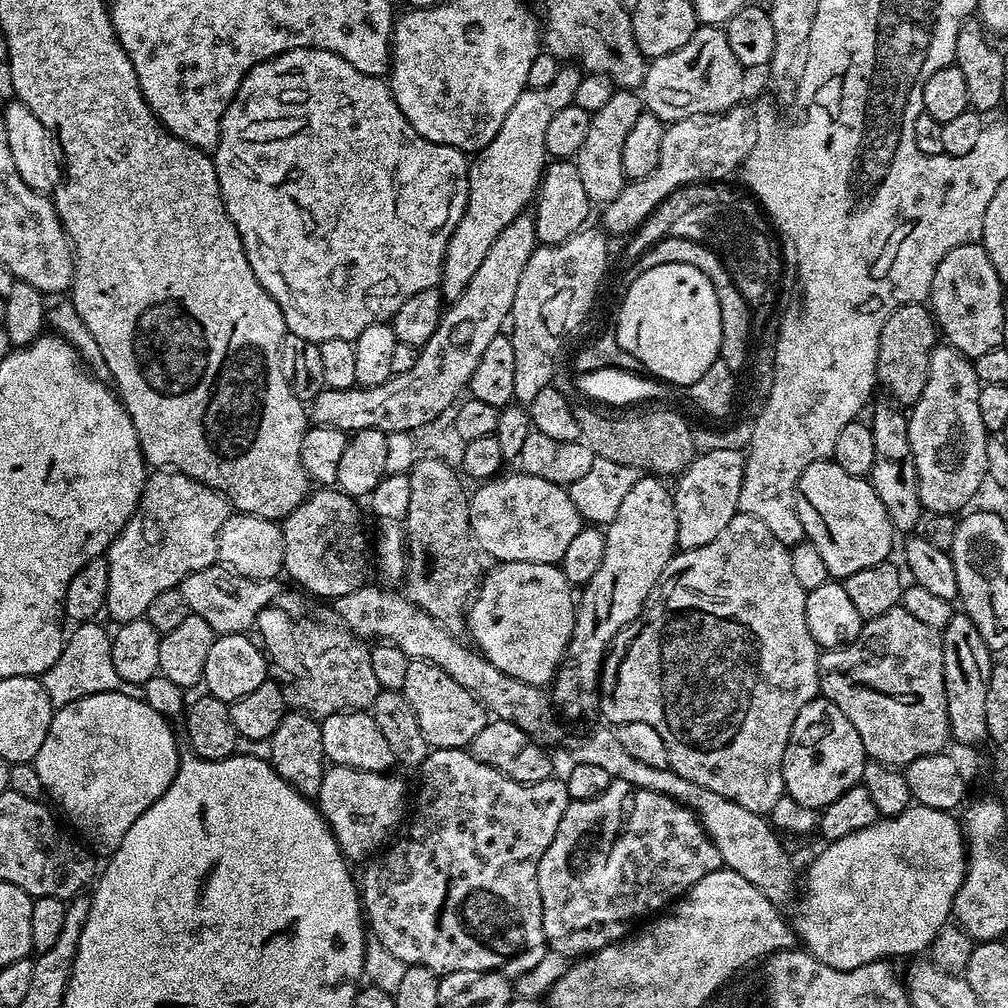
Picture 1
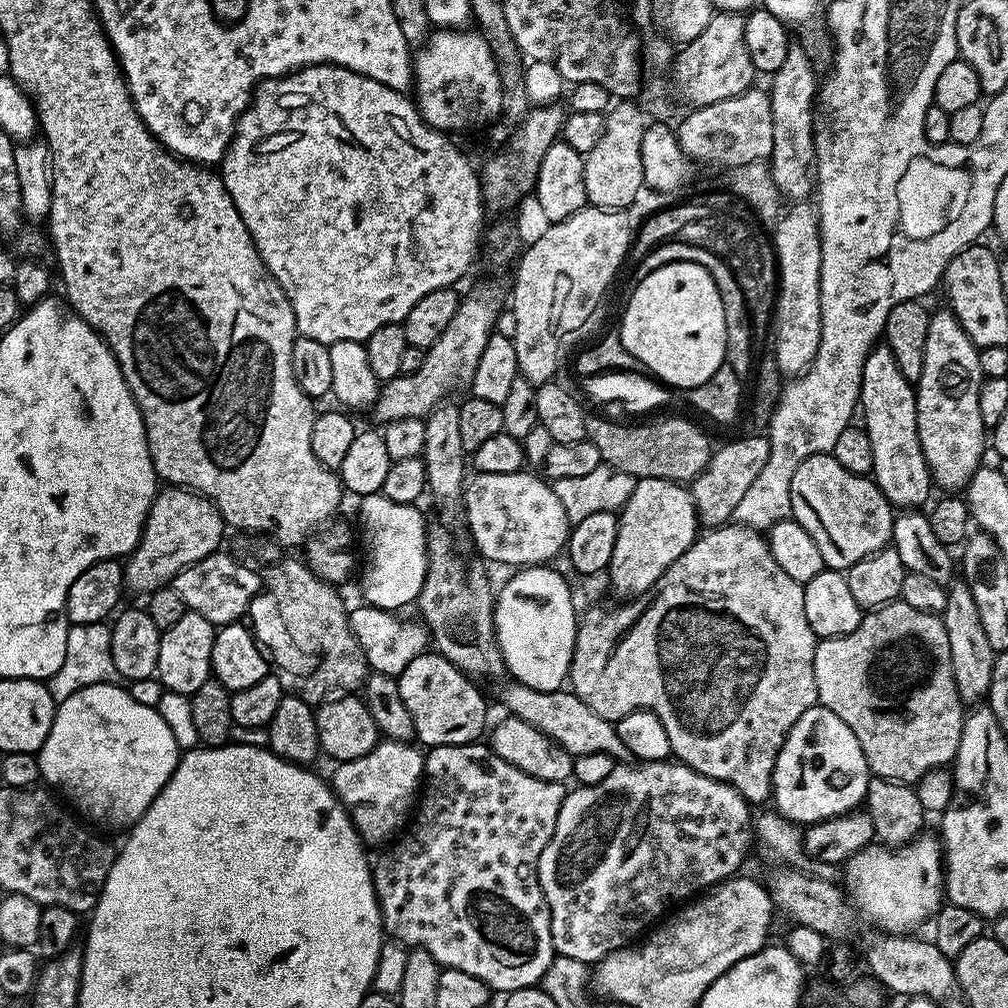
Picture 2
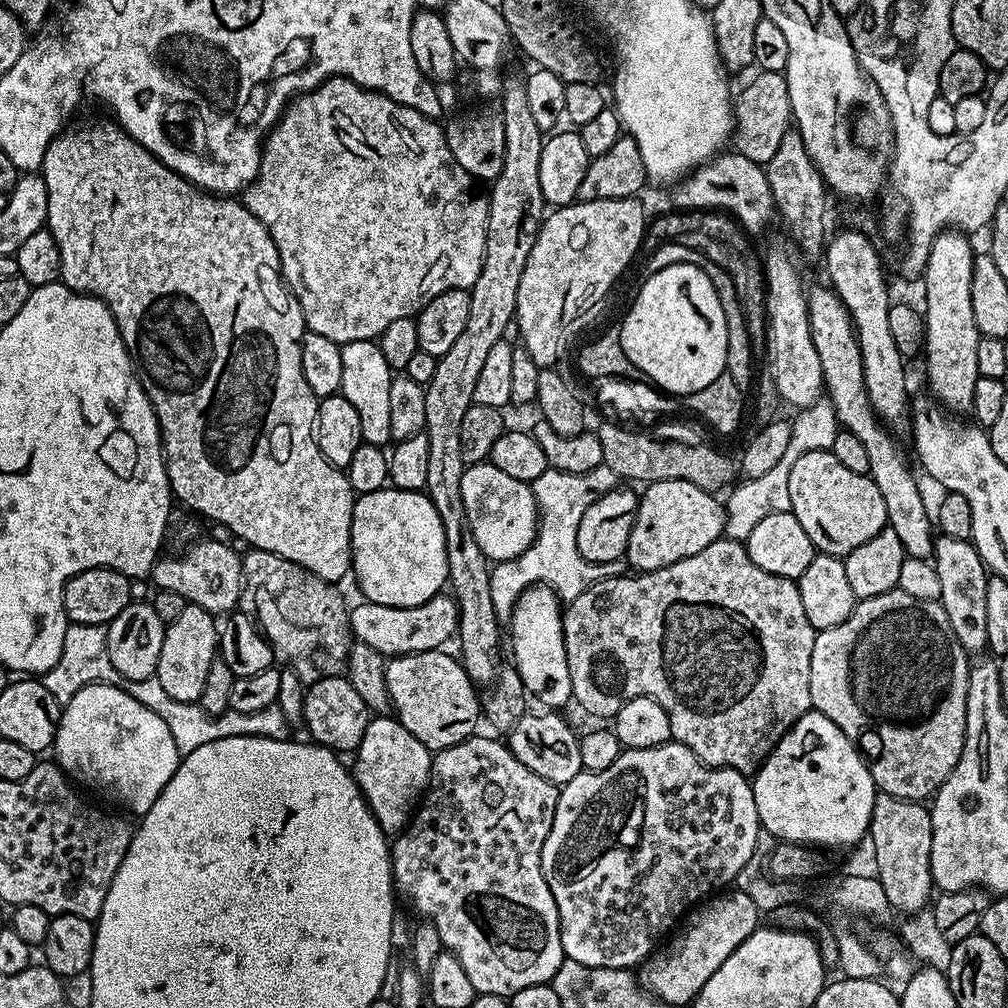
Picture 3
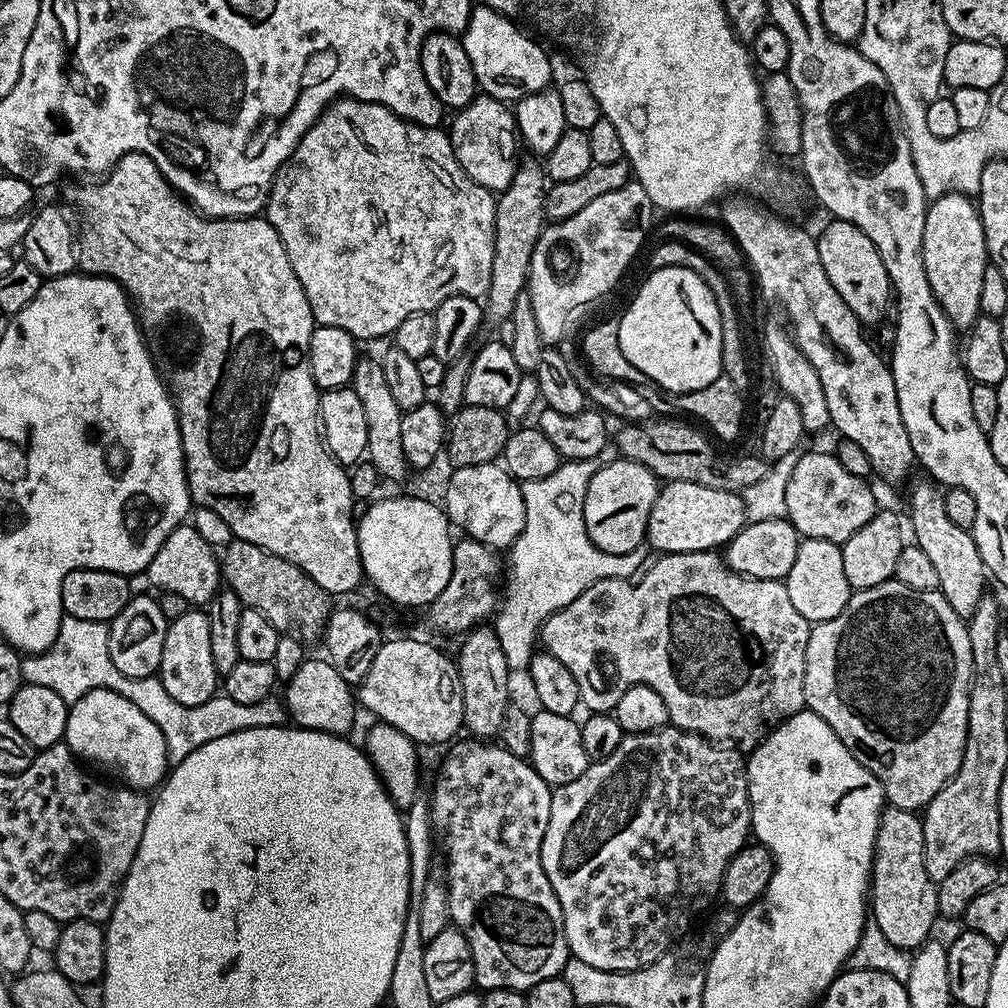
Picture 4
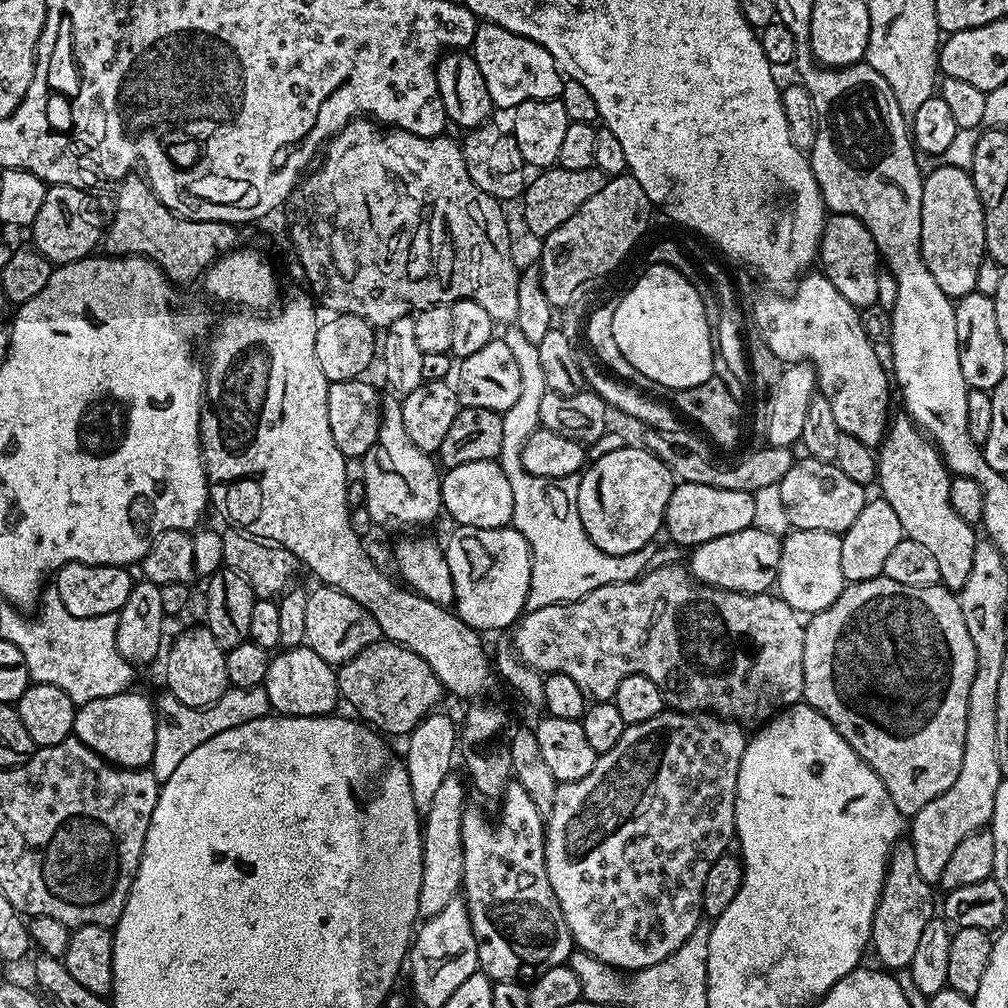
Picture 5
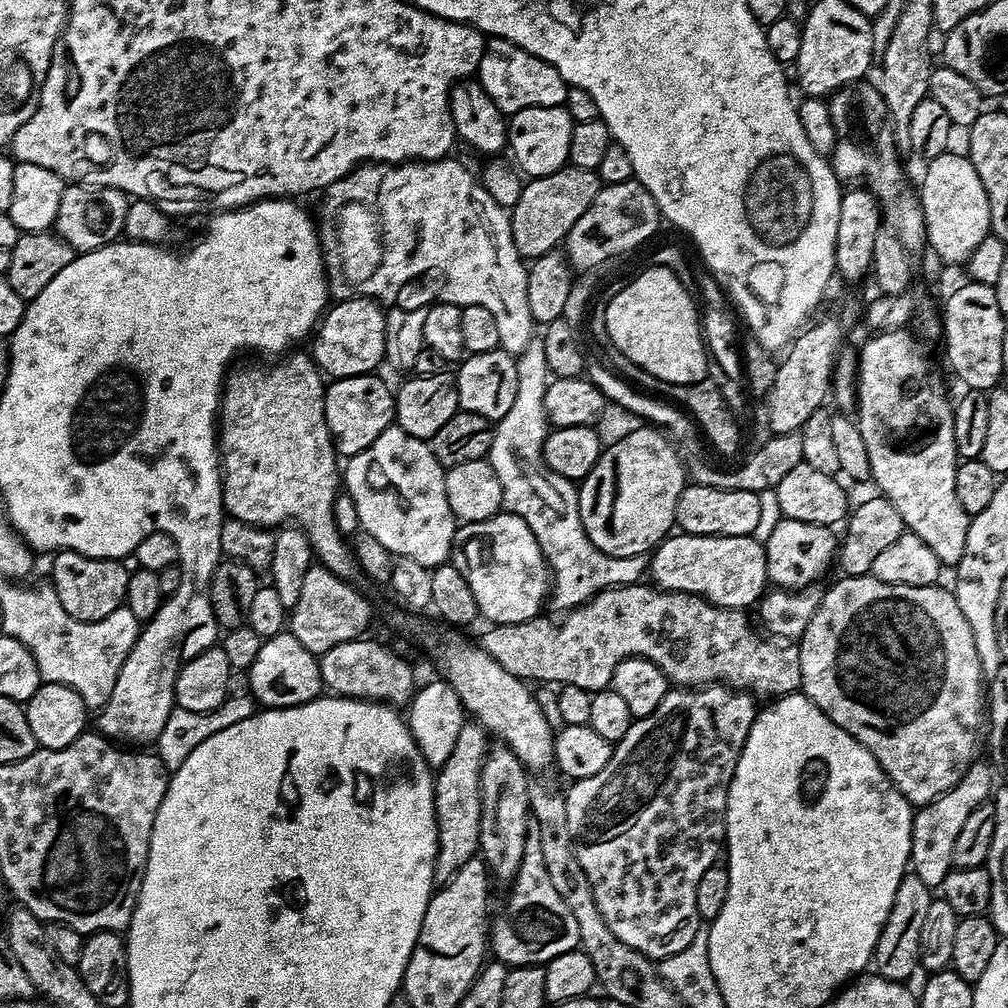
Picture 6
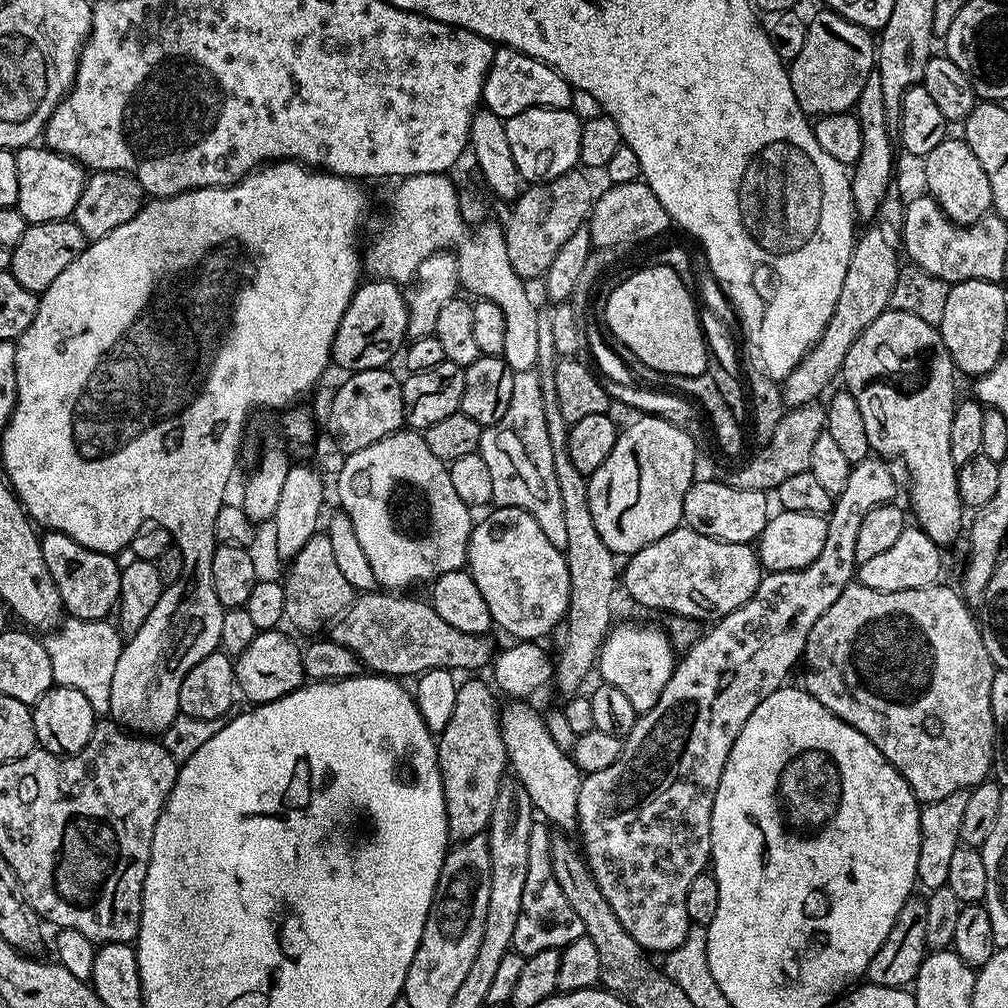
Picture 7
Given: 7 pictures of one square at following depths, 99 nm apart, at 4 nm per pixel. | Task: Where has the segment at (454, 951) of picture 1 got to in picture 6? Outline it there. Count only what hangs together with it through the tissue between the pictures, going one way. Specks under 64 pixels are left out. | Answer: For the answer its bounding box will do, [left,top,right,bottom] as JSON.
[490,830,580,968]

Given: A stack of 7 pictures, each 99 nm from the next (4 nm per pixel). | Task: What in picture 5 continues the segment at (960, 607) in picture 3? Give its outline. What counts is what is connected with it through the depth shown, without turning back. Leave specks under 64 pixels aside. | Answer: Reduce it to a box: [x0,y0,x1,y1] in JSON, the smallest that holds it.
[878,414,978,593]

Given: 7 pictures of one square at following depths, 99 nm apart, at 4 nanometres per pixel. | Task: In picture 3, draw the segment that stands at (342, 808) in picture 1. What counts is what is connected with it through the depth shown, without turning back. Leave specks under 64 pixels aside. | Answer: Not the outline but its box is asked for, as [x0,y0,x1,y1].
[352,714,432,835]

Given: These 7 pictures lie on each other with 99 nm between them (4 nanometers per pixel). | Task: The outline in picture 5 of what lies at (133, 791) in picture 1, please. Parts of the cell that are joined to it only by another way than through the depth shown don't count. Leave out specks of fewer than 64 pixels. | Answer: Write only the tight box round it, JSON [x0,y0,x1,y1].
[73,691,156,768]

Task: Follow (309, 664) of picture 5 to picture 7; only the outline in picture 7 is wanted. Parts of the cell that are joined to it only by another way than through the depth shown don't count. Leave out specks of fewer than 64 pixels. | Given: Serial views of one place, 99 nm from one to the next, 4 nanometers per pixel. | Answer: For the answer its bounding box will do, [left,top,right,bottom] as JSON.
[234,630,306,705]

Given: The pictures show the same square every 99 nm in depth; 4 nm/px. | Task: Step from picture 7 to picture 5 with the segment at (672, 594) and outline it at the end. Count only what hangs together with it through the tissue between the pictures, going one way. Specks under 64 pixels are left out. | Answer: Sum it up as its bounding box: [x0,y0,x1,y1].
[691,527,782,592]

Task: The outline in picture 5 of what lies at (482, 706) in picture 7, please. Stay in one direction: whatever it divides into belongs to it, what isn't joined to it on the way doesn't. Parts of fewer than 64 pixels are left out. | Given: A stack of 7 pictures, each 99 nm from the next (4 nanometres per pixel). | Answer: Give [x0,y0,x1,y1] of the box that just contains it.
[418,774,466,920]

